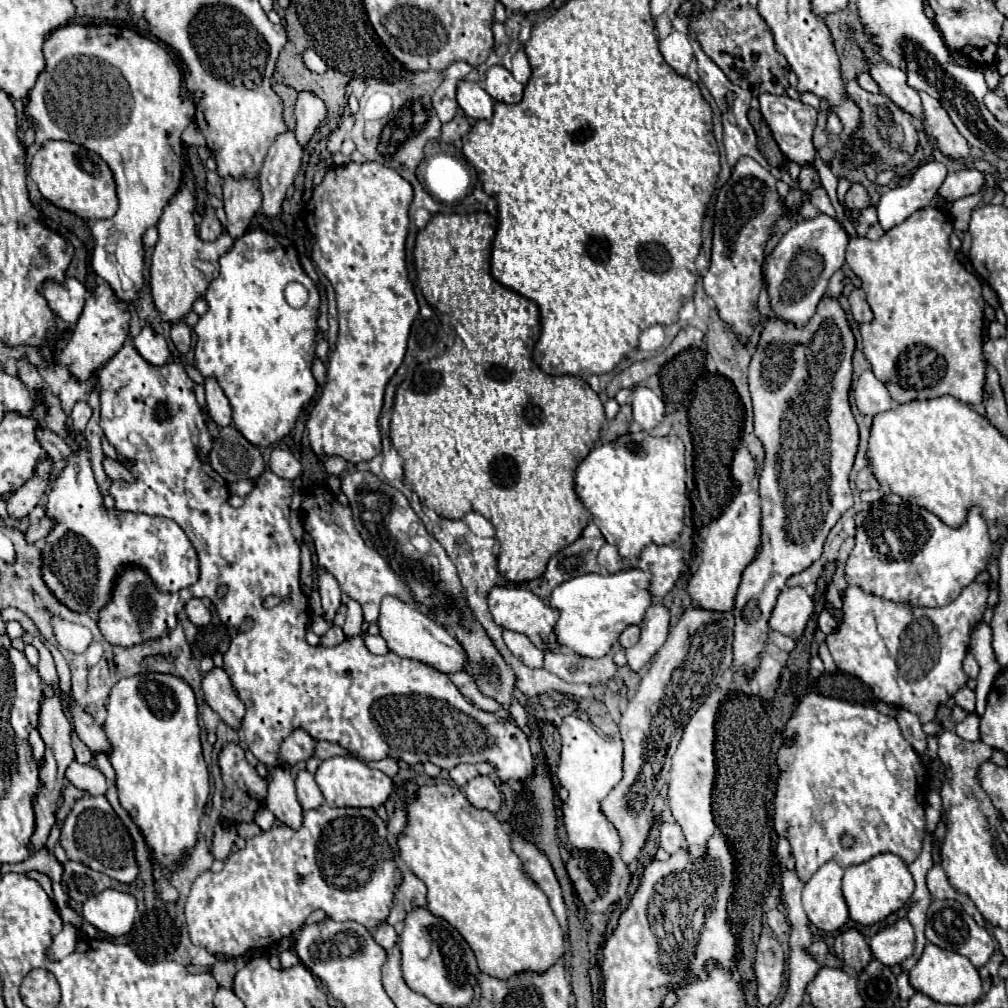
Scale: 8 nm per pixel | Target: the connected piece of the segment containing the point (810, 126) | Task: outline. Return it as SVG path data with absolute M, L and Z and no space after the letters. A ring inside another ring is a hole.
M760 95L760 113L764 117L764 121L768 123L780 151L794 163L798 163L800 167L804 165L814 165L816 161L816 151L812 145L812 131L816 125L816 115L818 111L806 103L802 103L800 99L790 99L788 95L782 97L774 97L774 95ZM780 101L780 109L782 111L772 111L772 103Z

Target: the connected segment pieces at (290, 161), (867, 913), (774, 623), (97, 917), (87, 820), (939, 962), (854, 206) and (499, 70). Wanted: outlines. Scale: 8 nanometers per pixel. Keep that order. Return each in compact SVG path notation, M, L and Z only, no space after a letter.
M292 131L278 135L276 143L268 149L260 171L260 191L262 191L262 213L268 219L278 219L282 215L282 203L286 199L286 191L292 185L304 149L296 143Z
M880 853L860 865L852 865L846 869L842 879L842 893L850 917L862 925L874 925L908 903L910 895L914 893L914 879L908 871L908 865L898 855Z
M802 587L784 589L778 595L778 601L772 609L772 615L768 619L770 629L780 631L792 639L798 639L808 623L808 617L812 615L814 601Z
M106 889L82 903L82 917L112 937L126 935L136 919L136 899L128 893Z
M84 795L74 803L60 829L60 845L64 847L68 859L100 871L120 883L130 883L138 875L138 867L132 855L132 839L128 831L124 831L124 825L104 795Z
M928 943L924 947L922 957L910 969L910 985L918 993L924 993L930 999L934 999L936 1003L960 1005L960 1007L976 1003L980 999L980 995L982 995L982 981L980 981L978 971L972 967L972 963L966 957L962 957L962 955L958 955L954 951L940 949L936 945L932 945L932 943Z
M854 183L854 185L848 189L848 193L846 193L846 207L852 209L852 215L856 215L860 209L864 209L864 207L868 207L868 205L870 205L870 201L868 201L866 189L864 189L862 185Z
M494 65L486 71L484 79L484 89L494 101L502 103L518 103L522 99L522 89L524 85L518 83L508 69L502 65Z

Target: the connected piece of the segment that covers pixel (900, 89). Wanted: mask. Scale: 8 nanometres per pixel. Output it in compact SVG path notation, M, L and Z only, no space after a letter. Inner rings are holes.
M866 61L866 63L868 63L868 73L878 83L882 95L890 97L906 113L918 115L922 119L918 91L914 91L906 83L906 75L898 67L892 67L892 65L872 65L870 61Z

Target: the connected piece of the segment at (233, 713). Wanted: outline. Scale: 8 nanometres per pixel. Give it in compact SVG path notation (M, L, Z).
M220 667L204 673L202 677L204 701L220 715L220 719L232 729L240 727L240 719L244 717L244 703L236 699L236 691L232 691L232 683L228 673Z

